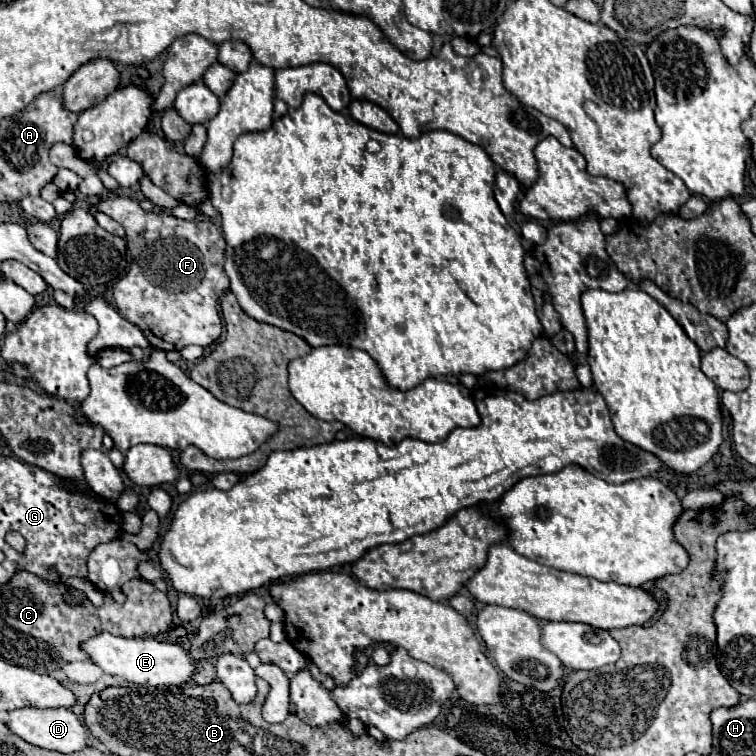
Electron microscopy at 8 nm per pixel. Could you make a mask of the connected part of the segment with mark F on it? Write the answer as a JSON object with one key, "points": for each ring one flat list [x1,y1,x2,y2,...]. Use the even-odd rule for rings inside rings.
{"points":[[109,198,97,202,97,210,125,228,133,268,113,286,119,312,143,330,151,346,159,350,181,350,189,344,211,346,221,334,217,300,229,290,223,272,225,238,209,220,187,222,167,212,145,212,131,198]]}

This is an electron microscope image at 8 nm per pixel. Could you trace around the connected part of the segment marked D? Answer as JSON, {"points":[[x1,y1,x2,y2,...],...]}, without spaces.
{"points":[[27,706,27,708,19,708,19,710,11,710,7,728,33,746,57,750,57,752,65,752,65,754,83,750,87,746,85,736,89,736,85,724,69,708,31,708,31,706]]}

